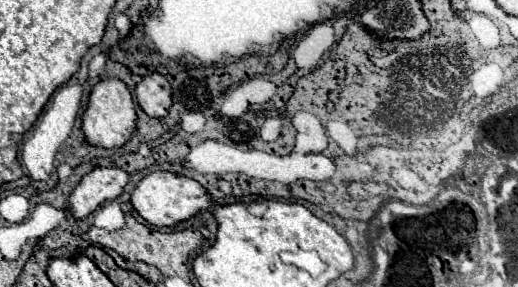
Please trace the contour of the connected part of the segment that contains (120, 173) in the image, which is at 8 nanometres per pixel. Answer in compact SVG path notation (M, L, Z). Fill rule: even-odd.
M94 168L86 174L68 198L68 210L76 220L84 220L104 200L114 200L122 194L128 174L120 168Z

